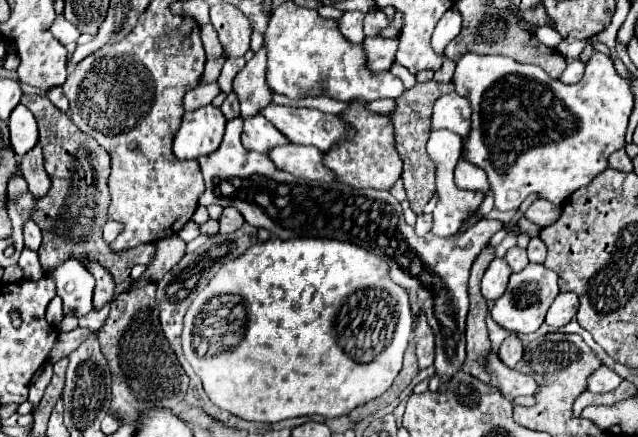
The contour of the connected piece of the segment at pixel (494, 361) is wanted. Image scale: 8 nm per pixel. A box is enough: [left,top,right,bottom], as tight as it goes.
[486,351,538,399]

